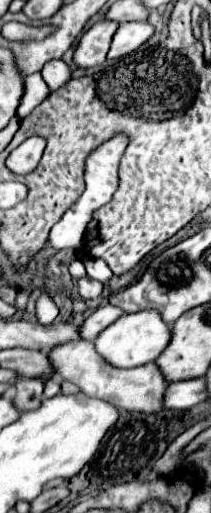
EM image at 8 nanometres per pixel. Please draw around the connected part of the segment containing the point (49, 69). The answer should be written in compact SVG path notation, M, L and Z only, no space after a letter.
M51 60L51 62L47 62L43 66L41 76L43 76L43 80L47 82L47 86L51 90L59 90L63 84L69 82L71 70L69 70L69 66L63 60Z

